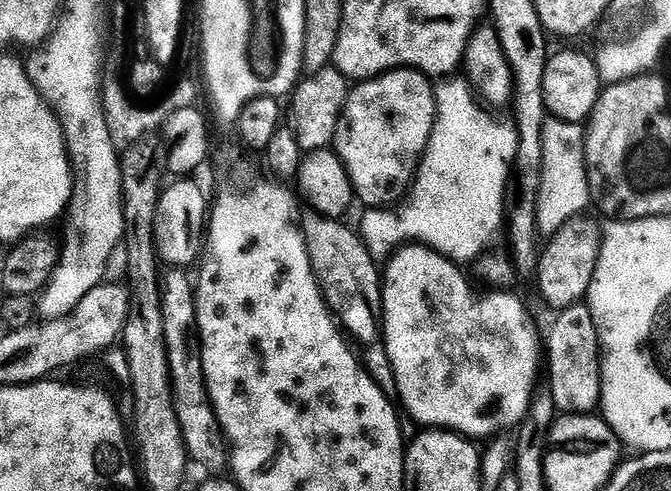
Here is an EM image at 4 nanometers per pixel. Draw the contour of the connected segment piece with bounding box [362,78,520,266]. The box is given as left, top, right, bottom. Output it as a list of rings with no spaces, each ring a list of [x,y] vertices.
[[[449,79],[441,83],[444,85],[439,85],[436,94],[434,130],[430,134],[428,148],[420,159],[420,168],[416,171],[416,179],[412,181],[410,195],[403,207],[399,209],[400,216],[395,216],[395,211],[392,210],[373,211],[368,229],[363,229],[362,232],[369,245],[376,246],[379,240],[385,240],[388,244],[394,244],[393,246],[404,241],[419,242],[439,252],[440,255],[448,257],[457,265],[464,266],[467,260],[475,262],[485,255],[489,247],[487,244],[495,238],[500,223],[502,225],[505,223],[504,191],[510,188],[510,162],[516,159],[520,138],[516,134],[515,127],[506,128],[487,116],[476,105],[477,97],[474,92],[472,97],[471,90],[462,81],[456,79]]]

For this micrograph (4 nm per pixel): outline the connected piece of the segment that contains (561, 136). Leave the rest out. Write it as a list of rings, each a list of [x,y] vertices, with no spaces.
[[[549,117],[543,126],[543,180],[539,190],[539,235],[546,240],[568,220],[583,215],[592,202],[587,166],[587,129]]]

